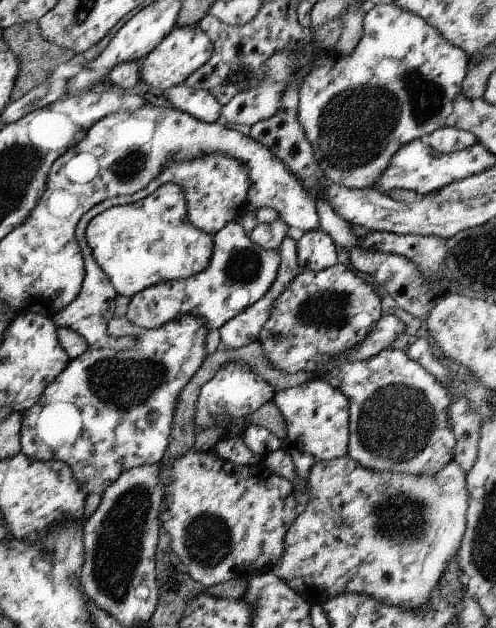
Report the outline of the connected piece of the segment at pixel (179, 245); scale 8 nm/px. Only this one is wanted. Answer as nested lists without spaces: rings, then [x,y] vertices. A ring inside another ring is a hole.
[[[174,183],[163,184],[158,191],[142,200],[101,212],[88,223],[86,235],[96,262],[110,277],[117,294],[129,299],[159,282],[198,275],[210,264],[214,252],[214,236],[191,223],[190,208],[183,188]]]

